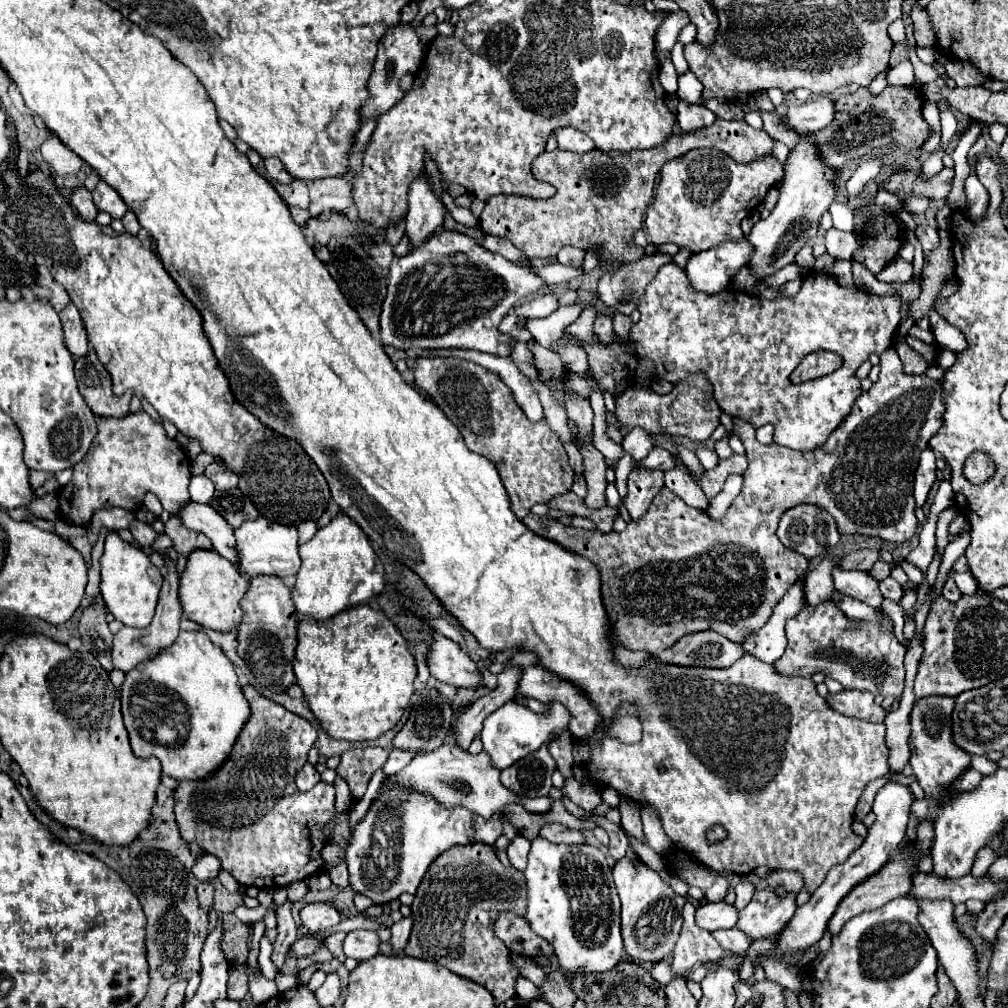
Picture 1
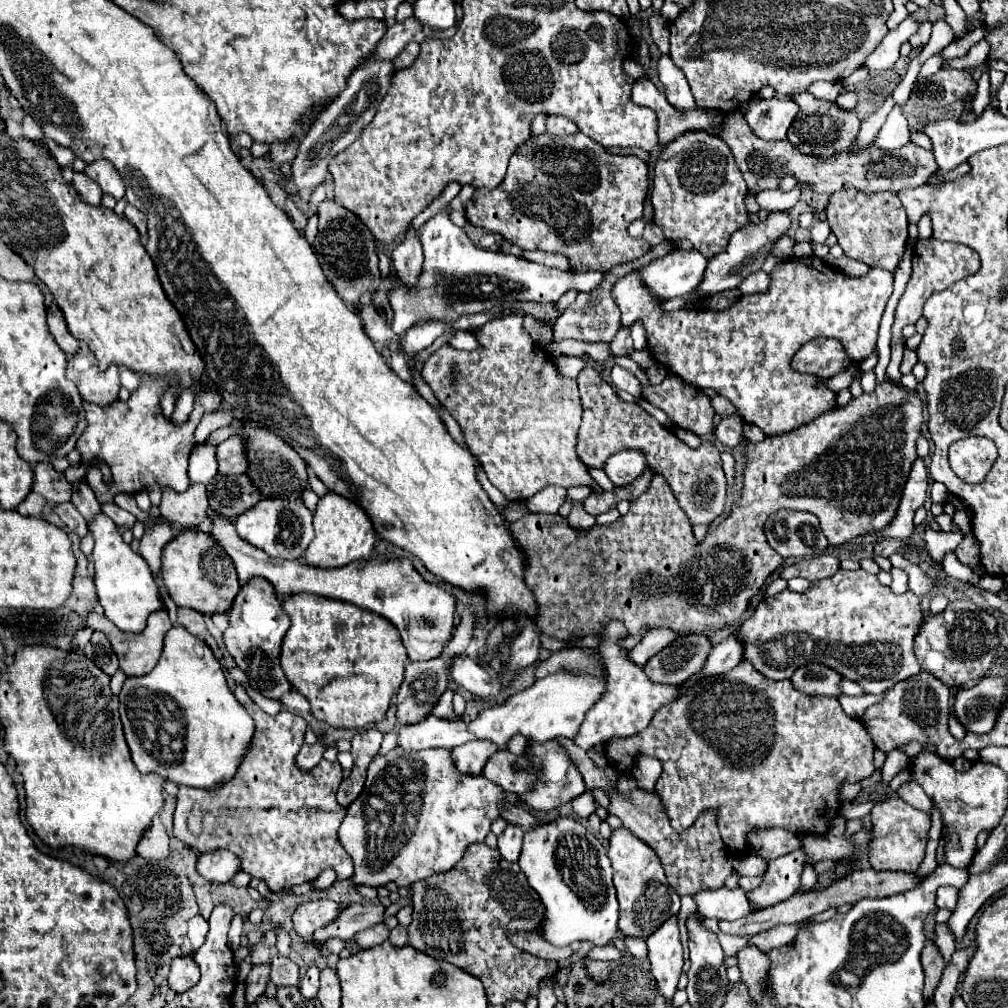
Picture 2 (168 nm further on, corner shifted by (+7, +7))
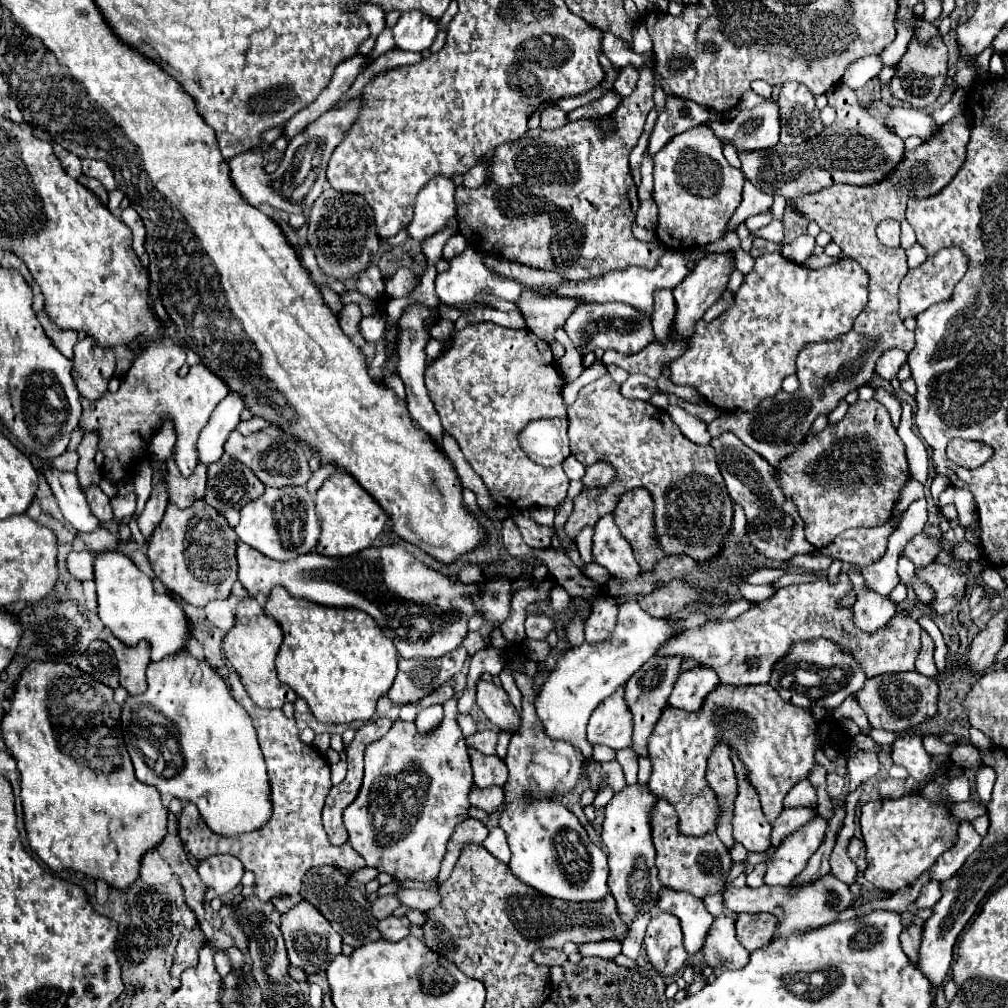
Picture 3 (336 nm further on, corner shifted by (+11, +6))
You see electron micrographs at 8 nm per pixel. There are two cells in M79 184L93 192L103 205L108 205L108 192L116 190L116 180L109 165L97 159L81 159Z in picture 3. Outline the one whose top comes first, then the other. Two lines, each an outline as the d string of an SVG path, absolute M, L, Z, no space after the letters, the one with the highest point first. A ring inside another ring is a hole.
M81 159L81 171L82 175L101 182L101 185L103 185L108 192L117 189L113 172L109 169L109 165L107 165L105 161Z
M85 175L79 176L78 182L79 184L85 186L85 188L88 188L89 191L93 192L93 194L99 198L103 205L108 205L108 191L105 190L103 185L101 185L101 182L94 180L93 178L89 178Z

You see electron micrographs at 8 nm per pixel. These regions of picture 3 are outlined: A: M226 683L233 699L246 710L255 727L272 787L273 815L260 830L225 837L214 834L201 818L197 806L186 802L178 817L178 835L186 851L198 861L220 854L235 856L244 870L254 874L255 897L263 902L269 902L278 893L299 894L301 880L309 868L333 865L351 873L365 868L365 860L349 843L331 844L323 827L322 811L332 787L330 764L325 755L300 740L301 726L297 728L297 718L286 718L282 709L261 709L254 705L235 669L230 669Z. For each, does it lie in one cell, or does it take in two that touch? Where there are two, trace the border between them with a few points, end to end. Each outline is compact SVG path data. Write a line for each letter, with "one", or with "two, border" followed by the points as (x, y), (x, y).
A: one

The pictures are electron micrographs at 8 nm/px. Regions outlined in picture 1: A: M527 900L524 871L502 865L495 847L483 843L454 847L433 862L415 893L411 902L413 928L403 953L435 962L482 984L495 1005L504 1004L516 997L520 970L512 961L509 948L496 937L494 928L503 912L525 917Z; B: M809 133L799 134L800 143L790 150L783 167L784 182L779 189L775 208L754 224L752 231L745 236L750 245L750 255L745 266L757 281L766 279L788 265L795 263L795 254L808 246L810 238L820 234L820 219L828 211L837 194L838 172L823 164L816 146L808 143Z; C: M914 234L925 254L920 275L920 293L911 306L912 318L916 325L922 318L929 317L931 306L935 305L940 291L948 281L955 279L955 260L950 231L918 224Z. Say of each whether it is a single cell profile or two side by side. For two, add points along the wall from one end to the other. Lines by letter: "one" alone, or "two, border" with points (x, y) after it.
A: one
B: one
C: two, border (939, 230), (939, 241), (932, 249), (924, 253)

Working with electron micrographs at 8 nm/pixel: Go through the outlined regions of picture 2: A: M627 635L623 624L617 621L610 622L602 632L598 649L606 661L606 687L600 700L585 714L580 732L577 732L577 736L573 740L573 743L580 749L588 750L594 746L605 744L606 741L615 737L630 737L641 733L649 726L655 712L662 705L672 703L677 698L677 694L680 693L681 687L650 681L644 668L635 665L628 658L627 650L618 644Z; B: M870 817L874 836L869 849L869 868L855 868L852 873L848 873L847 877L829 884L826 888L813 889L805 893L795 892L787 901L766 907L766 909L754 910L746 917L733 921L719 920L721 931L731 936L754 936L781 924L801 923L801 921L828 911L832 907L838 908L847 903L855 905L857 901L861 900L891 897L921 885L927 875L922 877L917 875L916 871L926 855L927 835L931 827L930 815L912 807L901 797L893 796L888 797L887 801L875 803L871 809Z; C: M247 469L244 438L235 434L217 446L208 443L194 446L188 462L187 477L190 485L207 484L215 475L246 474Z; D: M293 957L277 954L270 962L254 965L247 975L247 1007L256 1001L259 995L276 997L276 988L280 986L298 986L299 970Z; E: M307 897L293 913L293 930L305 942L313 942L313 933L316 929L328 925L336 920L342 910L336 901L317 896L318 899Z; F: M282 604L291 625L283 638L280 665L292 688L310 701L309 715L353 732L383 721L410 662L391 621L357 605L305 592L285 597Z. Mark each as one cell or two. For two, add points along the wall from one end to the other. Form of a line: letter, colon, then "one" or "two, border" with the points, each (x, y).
A: one
B: two, border (870, 867), (877, 870), (915, 872)
C: two, border (216, 446), (215, 457), (218, 474)
D: two, border (270, 962), (269, 983), (264, 993)
E: one
F: one

